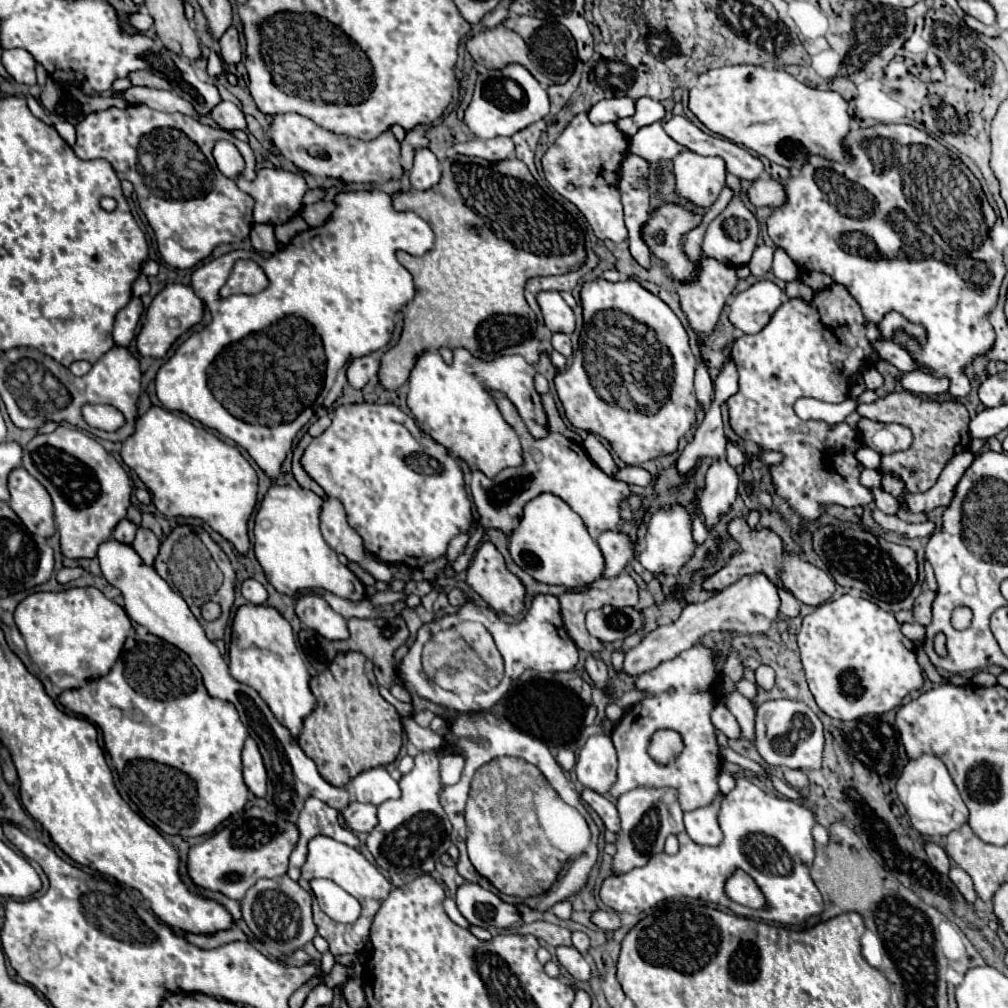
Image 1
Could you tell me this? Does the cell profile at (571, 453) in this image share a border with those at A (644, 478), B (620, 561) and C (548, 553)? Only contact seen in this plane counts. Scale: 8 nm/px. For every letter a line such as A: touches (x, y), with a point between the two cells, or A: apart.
A: touches (621, 480)
B: touches (606, 531)
C: touches (565, 503)

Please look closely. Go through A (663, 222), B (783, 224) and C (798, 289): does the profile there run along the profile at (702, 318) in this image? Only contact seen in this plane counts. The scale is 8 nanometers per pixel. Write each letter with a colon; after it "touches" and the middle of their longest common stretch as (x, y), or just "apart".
A: touches (692, 280)
B: apart
C: apart

